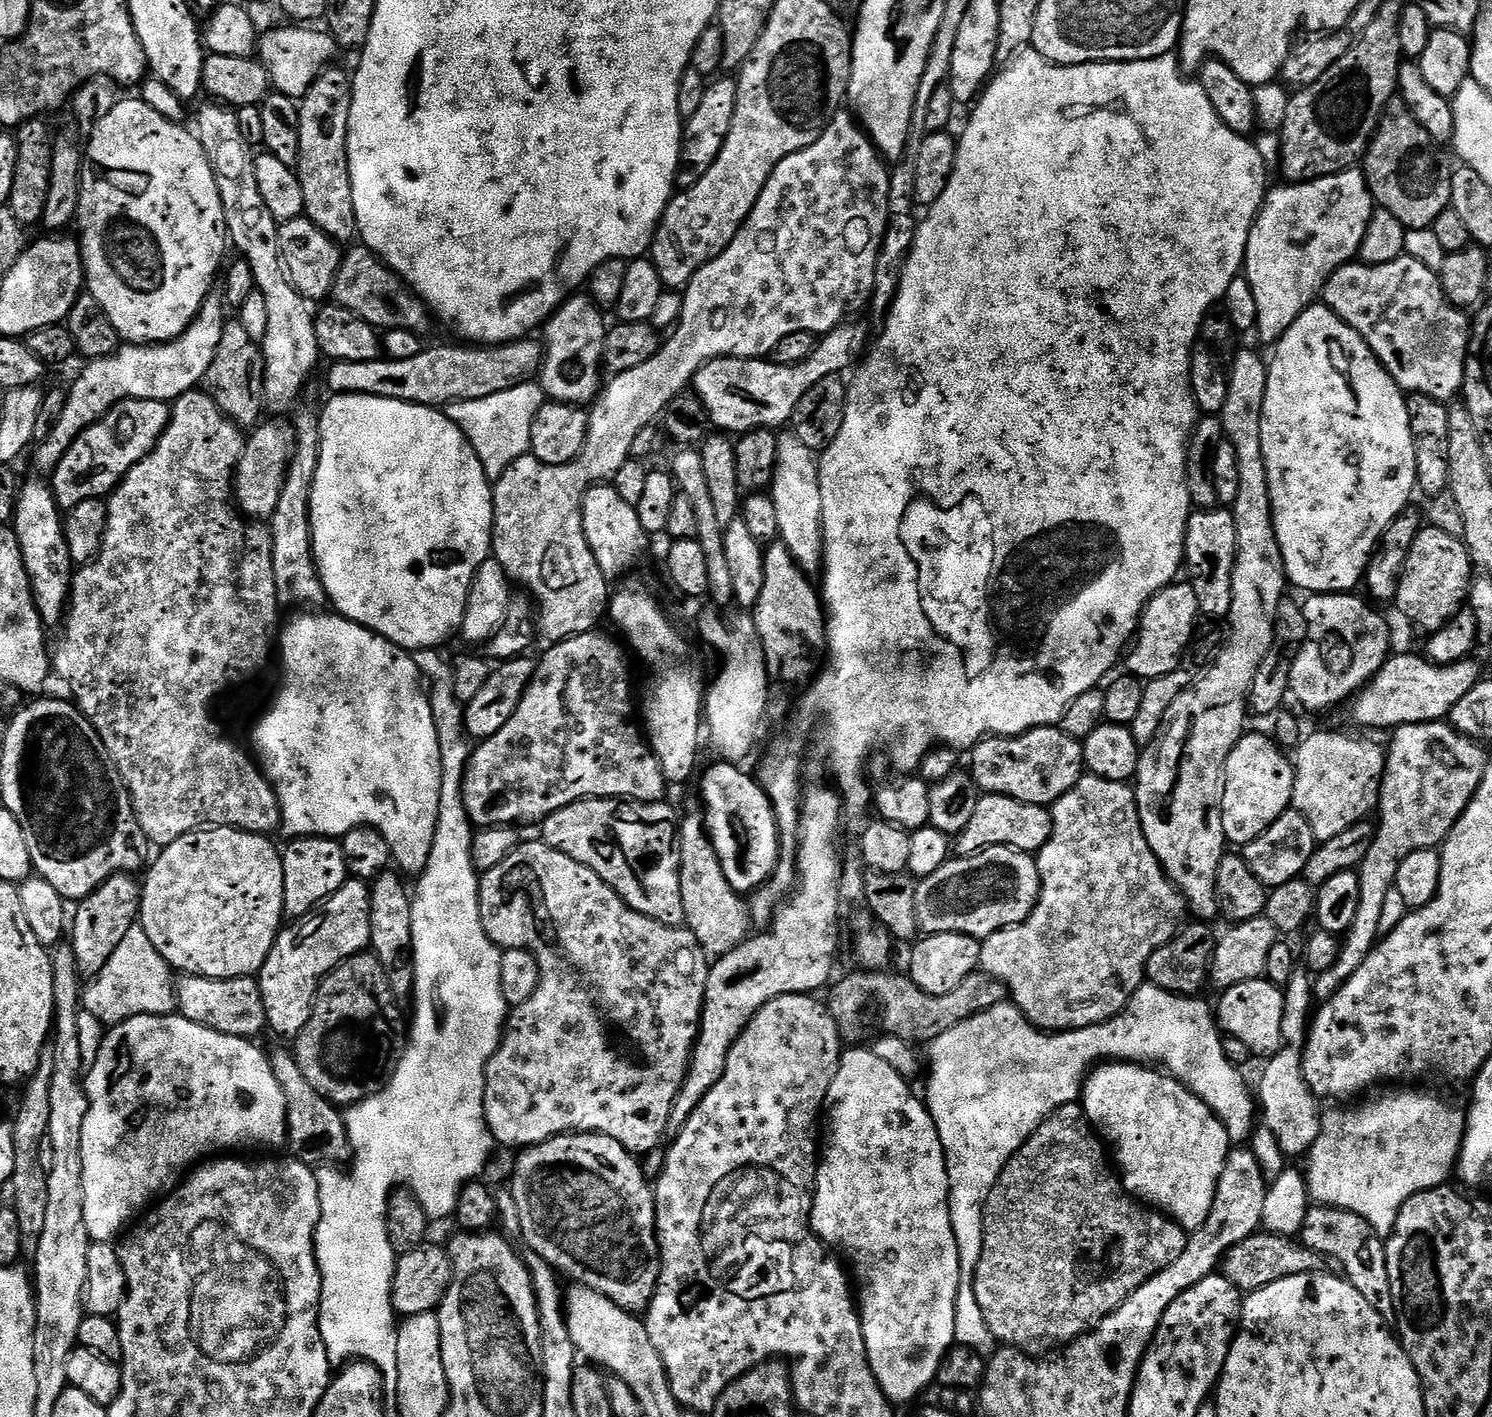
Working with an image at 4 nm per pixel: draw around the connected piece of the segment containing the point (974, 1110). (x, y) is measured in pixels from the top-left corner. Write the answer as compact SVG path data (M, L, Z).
M1147 982L1141 984L1140 989L1133 994L1131 1002L1128 1003L1123 1012L1119 1012L1114 1019L1107 1020L1101 1024L1086 1026L1085 1028L1076 1028L1073 1032L1045 1032L1031 1024L1031 1022L1016 1009L1015 1004L1005 1002L994 1006L990 1010L979 1012L970 1018L966 1018L966 1022L958 1022L958 1026L954 1026L954 1030L946 1030L946 1034L942 1034L937 1040L931 1041L931 1043L927 1045L927 1048L926 1072L928 1068L928 1096L926 1095L926 1107L932 1116L934 1126L938 1130L938 1138L942 1142L944 1155L948 1161L948 1205L950 1206L950 1222L954 1226L954 1238L958 1242L960 1285L958 1286L958 1298L956 1299L956 1309L954 1310L956 1344L959 1345L959 1347L974 1350L979 1356L985 1358L992 1357L992 1355L998 1351L998 1345L994 1334L990 1334L990 1330L986 1326L986 1318L982 1318L982 1310L978 1307L978 1298L974 1298L974 1274L978 1270L978 1258L982 1258L982 1242L984 1241L984 1204L990 1198L990 1190L994 1190L994 1186L1000 1177L1000 1172L1006 1166L1008 1159L1032 1137L1034 1130L1038 1130L1038 1126L1042 1126L1044 1119L1050 1114L1054 1114L1062 1106L1075 1104L1081 1099L1084 1091L1084 1081L1095 1065L1101 1062L1127 1062L1129 1064L1159 1066L1167 1075L1185 1084L1210 1111L1216 1113L1220 1123L1224 1125L1225 1130L1228 1132L1229 1141L1231 1141L1233 1145L1243 1145L1245 1141L1251 1137L1254 1131L1254 1125L1258 1120L1258 1104L1254 1099L1253 1089L1252 1092L1248 1089L1248 1084L1244 1081L1243 1074L1240 1073L1243 1071L1241 1071L1237 1065L1231 1064L1226 1058L1222 1033L1216 1023L1213 1009L1209 1007L1209 1005L1207 1008L1207 1006L1200 1001L1200 998L1176 996L1172 992L1162 990L1158 986Z

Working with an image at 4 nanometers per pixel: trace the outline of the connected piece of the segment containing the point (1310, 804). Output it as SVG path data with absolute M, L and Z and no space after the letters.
M1316 732L1313 736L1305 735L1302 746L1295 749L1294 767L1296 781L1292 791L1291 807L1310 822L1317 841L1332 840L1350 826L1361 823L1368 811L1380 803L1380 783L1386 771L1386 752L1376 744L1367 744L1364 740L1351 740L1348 736L1335 736L1332 732Z

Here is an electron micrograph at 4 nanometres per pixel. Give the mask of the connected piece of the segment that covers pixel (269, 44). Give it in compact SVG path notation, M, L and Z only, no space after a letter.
M292 26L296 28L272 28L269 32L261 31L258 36L255 55L258 57L261 66L268 71L268 78L271 87L277 92L286 94L291 100L299 101L301 96L310 90L310 86L318 78L323 68L329 67L332 60L338 55L338 49L334 38L328 35L327 31L315 32L312 26Z

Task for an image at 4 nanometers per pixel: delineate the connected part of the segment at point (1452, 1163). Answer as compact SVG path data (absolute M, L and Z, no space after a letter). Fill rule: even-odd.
M1388 1092L1357 1108L1348 1107L1352 1106L1336 1106L1333 1112L1323 1113L1318 1138L1306 1153L1308 1194L1317 1205L1350 1210L1366 1218L1381 1238L1387 1238L1392 1235L1400 1208L1406 1201L1414 1198L1414 1194L1441 1187L1451 1172L1453 1175L1464 1141L1466 1116L1428 1092Z

